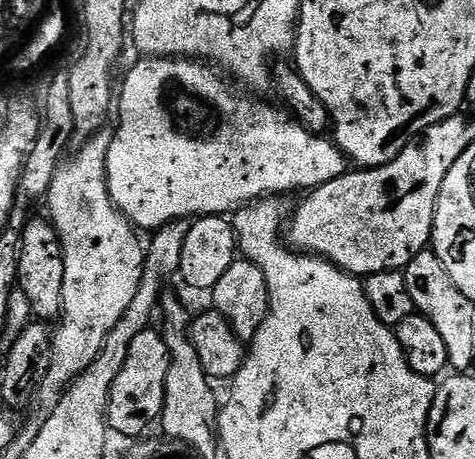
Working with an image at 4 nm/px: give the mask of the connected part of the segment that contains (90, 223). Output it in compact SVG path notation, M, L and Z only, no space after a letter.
M107 132L86 139L71 159L68 157L59 163L45 197L45 205L51 213L49 221L55 227L63 249L63 327L54 331L49 368L37 387L37 405L30 411L31 419L28 422L26 419L21 426L28 439L41 432L43 422L53 416L53 408L57 408L63 399L63 391L75 377L97 360L105 336L109 336L113 324L125 316L125 308L129 308L141 284L144 243L139 243L136 227L127 221L109 196L107 153L111 140L112 135Z

